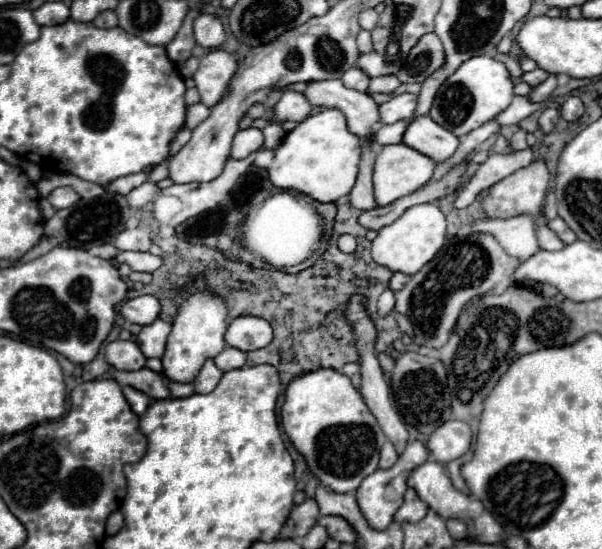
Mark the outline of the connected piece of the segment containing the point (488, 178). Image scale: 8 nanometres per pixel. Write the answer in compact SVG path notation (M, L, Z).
M531 148L527 150L511 152L511 154L491 154L479 170L473 174L473 178L457 192L455 198L455 208L467 208L483 190L491 188L505 176L513 174L519 168L529 166L533 160Z

